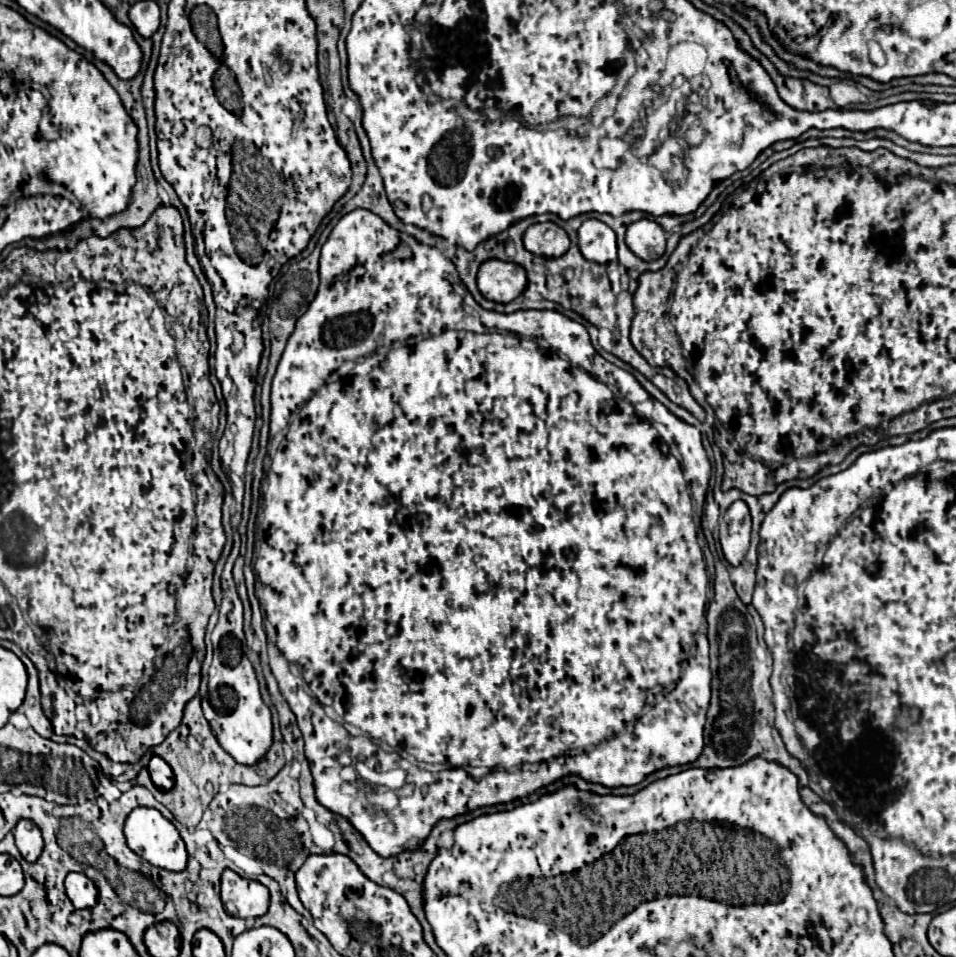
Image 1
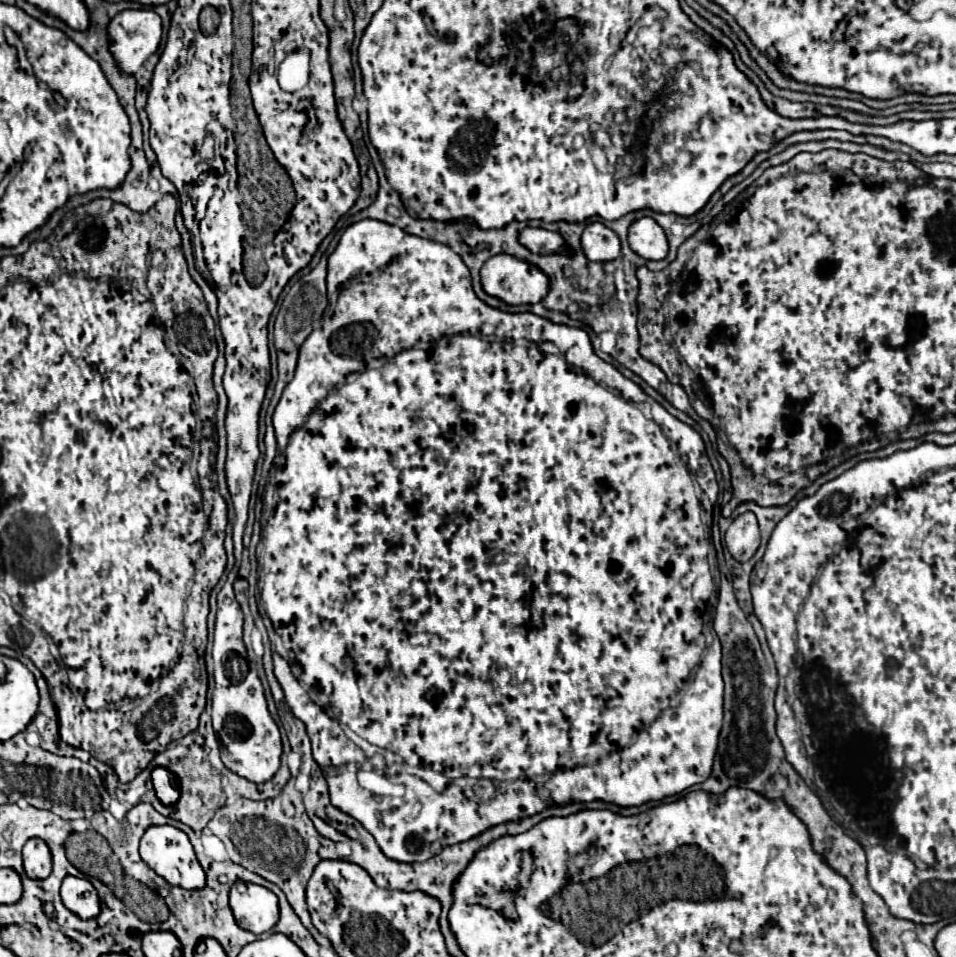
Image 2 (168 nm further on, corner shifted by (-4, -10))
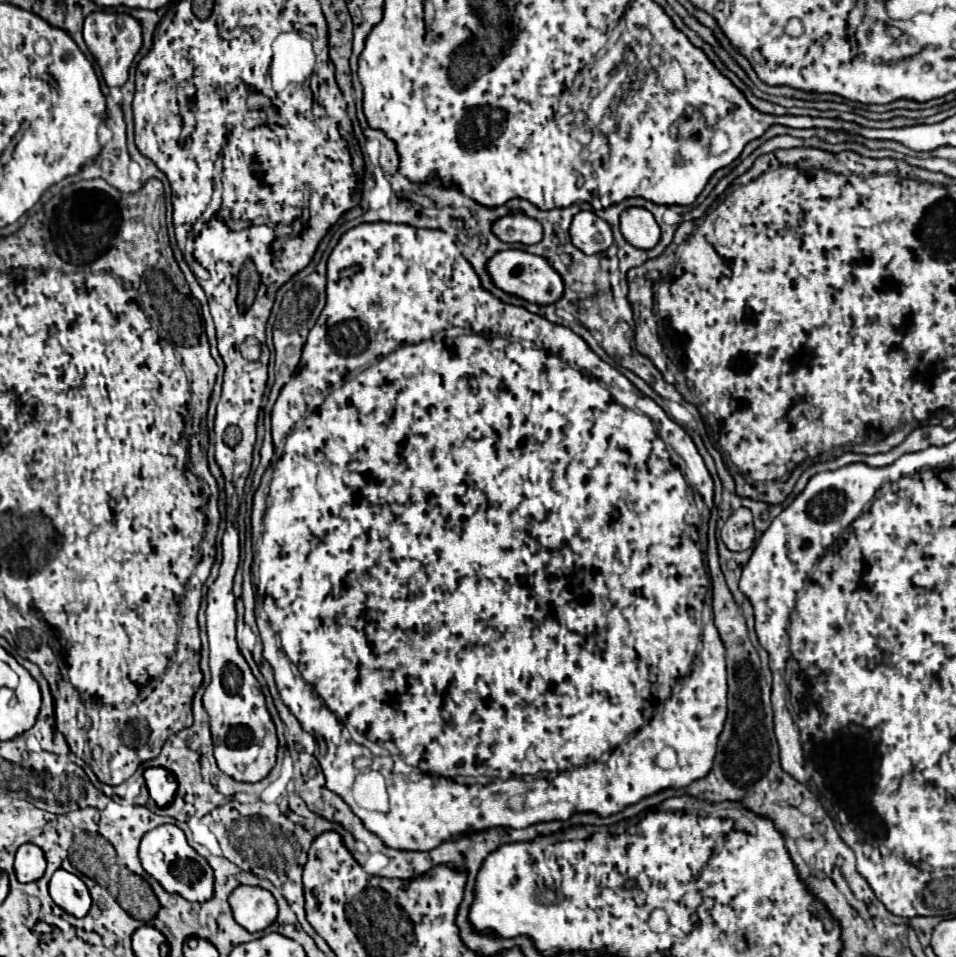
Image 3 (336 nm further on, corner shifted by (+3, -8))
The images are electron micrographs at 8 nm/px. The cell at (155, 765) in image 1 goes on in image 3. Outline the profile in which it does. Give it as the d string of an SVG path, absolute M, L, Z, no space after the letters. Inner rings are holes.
M148 768L144 772L146 778L146 786L150 790L152 800L162 808L168 802L172 802L174 794L176 794L176 778L172 776L172 772L164 770L164 768Z

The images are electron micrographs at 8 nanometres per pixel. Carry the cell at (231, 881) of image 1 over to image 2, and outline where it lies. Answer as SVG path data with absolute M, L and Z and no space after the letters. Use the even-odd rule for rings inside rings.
M237 880L229 894L229 906L237 924L253 934L269 932L279 920L277 896L257 884Z

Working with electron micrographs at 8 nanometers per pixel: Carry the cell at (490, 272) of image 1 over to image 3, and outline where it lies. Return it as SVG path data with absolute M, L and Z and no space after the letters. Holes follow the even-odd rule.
M510 248L510 250L498 252L494 258L488 260L488 272L492 276L492 282L498 288L502 288L504 292L524 298L528 302L540 304L540 306L554 304L564 294L564 282L562 282L560 274L548 264L548 260L542 256L536 256L536 254L528 254L524 250Z

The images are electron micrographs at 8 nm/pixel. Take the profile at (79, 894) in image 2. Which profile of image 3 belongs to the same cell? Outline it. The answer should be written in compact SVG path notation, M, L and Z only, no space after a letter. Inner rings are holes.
M58 868L50 878L50 896L54 904L76 918L84 918L92 902L86 884L76 874L70 874L62 868Z

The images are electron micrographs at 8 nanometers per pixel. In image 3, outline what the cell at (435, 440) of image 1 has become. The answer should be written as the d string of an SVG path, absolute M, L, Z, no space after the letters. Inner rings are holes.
M390 222L360 224L340 238L328 258L326 306L308 334L296 374L282 388L274 404L274 458L253 497L252 540L260 542L262 537L262 546L258 550L258 594L264 600L274 631L265 618L257 617L256 621L263 643L263 658L272 666L282 700L300 720L302 728L316 738L316 758L324 770L326 786L342 796L352 812L360 816L362 824L390 848L432 850L446 840L458 840L486 828L524 828L532 826L532 822L568 820L578 812L594 812L604 818L660 790L686 788L690 782L704 778L712 768L718 736L728 714L726 648L714 622L708 622L702 630L702 610L710 576L698 546L698 526L702 524L702 518L694 502L694 490L702 496L705 505L712 508L713 479L692 438L680 424L658 408L652 414L638 414L622 406L600 382L634 392L638 398L644 396L624 374L600 360L570 328L552 324L522 306L504 304L484 290L472 264L442 230ZM448 328L462 328L470 334L458 338L440 334ZM572 366L584 370L574 370ZM320 394L324 398L322 406L318 404ZM668 446L686 462L690 484L680 472L680 466L672 460ZM271 479L272 494L268 494L266 500ZM275 632L282 640L280 648ZM700 634L702 648L696 652ZM486 648L488 652L482 652ZM684 680L686 684L682 684ZM318 696L322 706L318 706ZM344 724L362 730L390 754L398 754L406 764L420 770L418 774L406 776L400 788L392 788L398 792L398 796L392 796L398 802L390 802L388 814L362 810L352 798L352 782L360 772L354 766L358 744L348 738ZM666 746L674 748L678 754L678 766L670 770L656 764L658 752ZM454 776L492 778L492 784L488 786L492 788L492 794L484 794L482 788L486 786L468 786L464 792L452 792ZM472 788L476 790L472 792ZM498 790L504 794L494 794ZM528 790L532 790L532 794L526 794ZM514 792L520 792L524 798L524 806L518 812L506 802Z

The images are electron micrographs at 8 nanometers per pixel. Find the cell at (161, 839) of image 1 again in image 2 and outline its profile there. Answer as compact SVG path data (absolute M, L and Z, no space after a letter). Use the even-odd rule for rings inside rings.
M149 826L141 838L139 854L141 854L143 862L151 870L155 870L161 878L165 878L171 886L181 886L187 890L205 886L205 872L195 858L195 852L193 852L193 846L191 846L187 834L173 826Z

